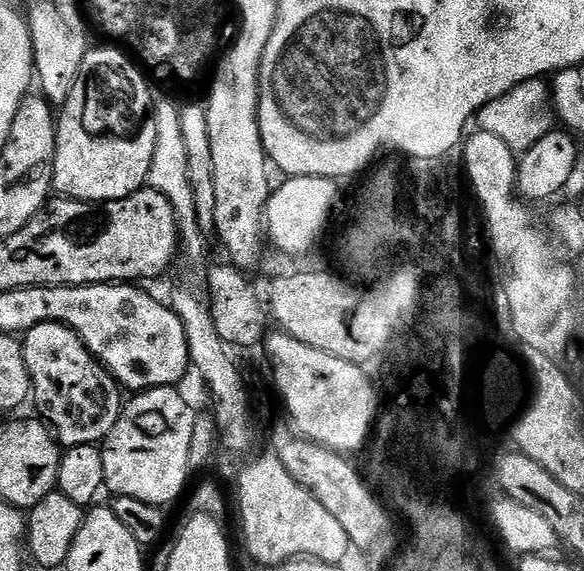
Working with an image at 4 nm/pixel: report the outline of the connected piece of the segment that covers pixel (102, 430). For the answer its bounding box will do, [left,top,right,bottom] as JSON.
[21,321,123,448]

